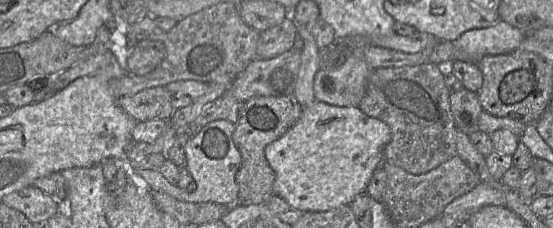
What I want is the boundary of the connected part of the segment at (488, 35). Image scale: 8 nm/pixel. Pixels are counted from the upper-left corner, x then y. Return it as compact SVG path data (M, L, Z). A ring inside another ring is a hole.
M500 20L487 28L468 30L452 43L469 53L478 64L484 56L505 54L518 49L525 36L518 28Z

